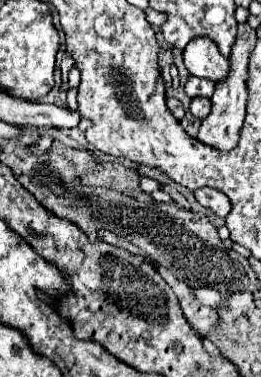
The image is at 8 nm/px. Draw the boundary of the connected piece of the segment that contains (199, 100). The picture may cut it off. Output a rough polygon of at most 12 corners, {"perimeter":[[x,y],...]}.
{"perimeter":[[192,99],[190,111],[196,119],[210,115],[210,99]]}

